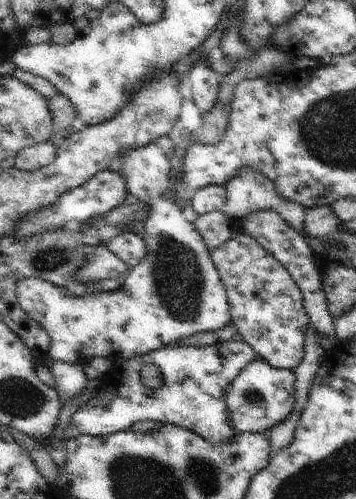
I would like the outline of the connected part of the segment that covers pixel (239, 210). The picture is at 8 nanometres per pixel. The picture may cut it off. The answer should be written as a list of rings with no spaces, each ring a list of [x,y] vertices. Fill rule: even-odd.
[[[244,167],[240,171],[240,174],[229,180],[226,188],[229,190],[229,199],[223,211],[227,212],[231,218],[235,218],[236,220],[242,218],[244,220],[254,211],[278,211],[287,218],[287,221],[294,228],[297,228],[303,234],[307,223],[307,211],[309,207],[285,197],[280,192],[275,180],[272,180],[272,177],[269,177],[265,172],[252,167]]]

